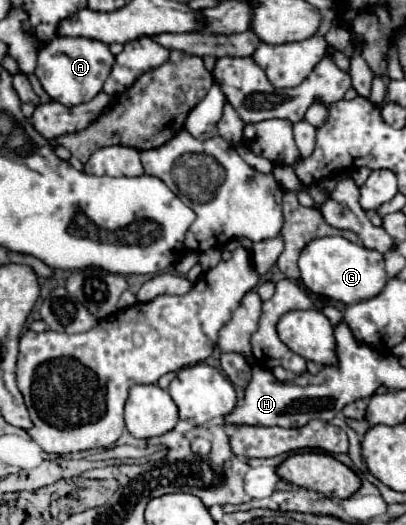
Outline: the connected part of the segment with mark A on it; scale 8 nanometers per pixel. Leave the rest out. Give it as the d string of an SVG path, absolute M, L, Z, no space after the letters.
M64 37L64 39L54 39L42 51L38 51L38 67L34 73L40 79L44 91L54 101L72 107L94 99L102 91L102 85L110 75L112 65L114 65L114 55L110 53L106 43L94 39Z

